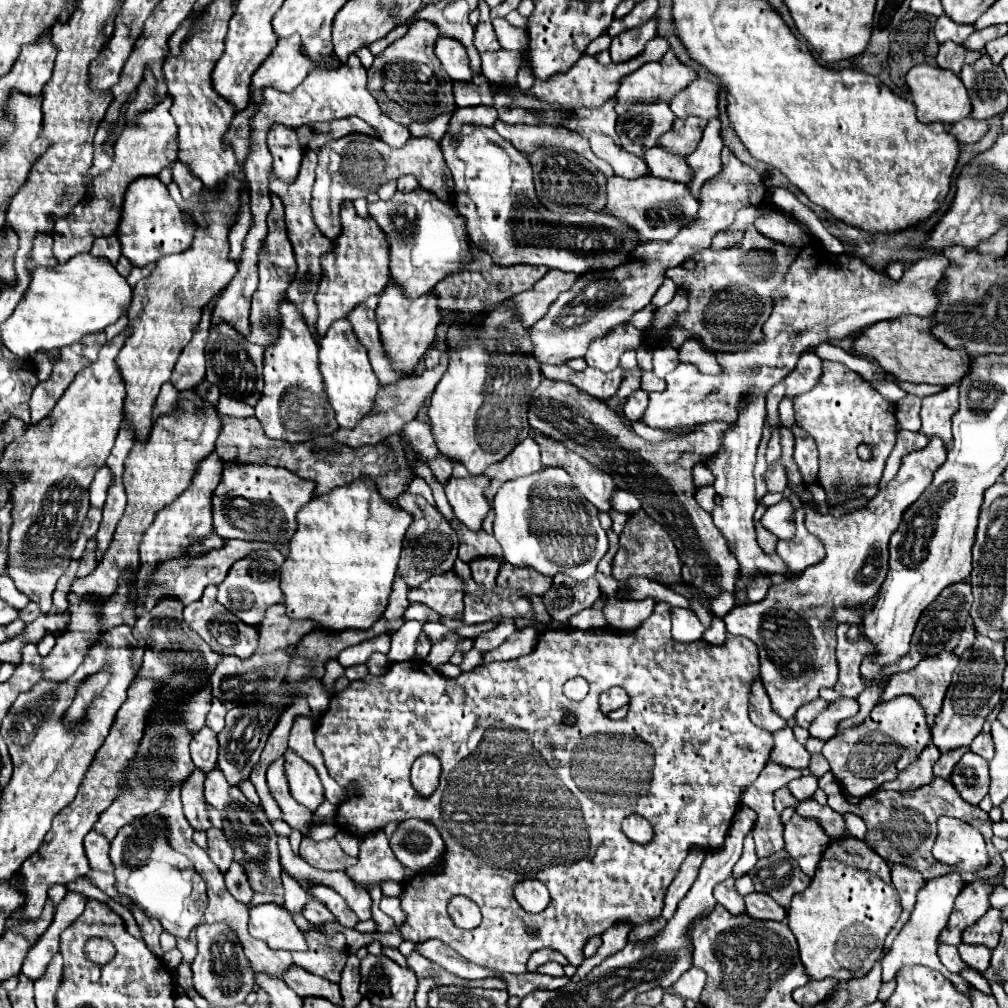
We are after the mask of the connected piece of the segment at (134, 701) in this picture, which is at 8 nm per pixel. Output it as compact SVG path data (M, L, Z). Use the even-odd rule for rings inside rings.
M136 678L128 688L126 702L116 712L110 734L106 736L104 744L96 752L94 762L88 768L88 772L78 788L76 798L54 816L52 828L44 838L48 842L44 842L32 856L28 856L26 862L18 868L18 872L10 878L10 884L24 896L24 906L18 908L6 920L6 930L18 926L20 920L36 920L42 914L42 906L46 902L48 888L52 888L54 884L74 882L76 878L84 876L90 870L82 840L92 830L94 822L98 820L98 814L104 812L104 808L108 808L112 804L112 800L116 798L118 786L124 784L124 768L126 768L128 760L132 760L132 756L136 754L136 744L140 742L140 736L142 736L144 724L146 724L146 716L152 710L154 702L156 702L156 682Z

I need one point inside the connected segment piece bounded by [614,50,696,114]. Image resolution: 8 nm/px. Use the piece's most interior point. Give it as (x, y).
(661, 80)

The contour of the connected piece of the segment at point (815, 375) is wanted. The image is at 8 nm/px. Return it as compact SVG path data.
M804 352L804 356L800 356L796 368L788 374L788 380L784 380L786 398L794 398L794 396L810 390L816 384L816 380L820 378L820 368L822 368L822 360L814 352Z

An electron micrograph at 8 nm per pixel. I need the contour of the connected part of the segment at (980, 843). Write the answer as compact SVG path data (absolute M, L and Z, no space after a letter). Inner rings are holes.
M948 816L938 818L938 836L932 856L942 864L966 872L978 872L990 862L982 834L968 822Z

